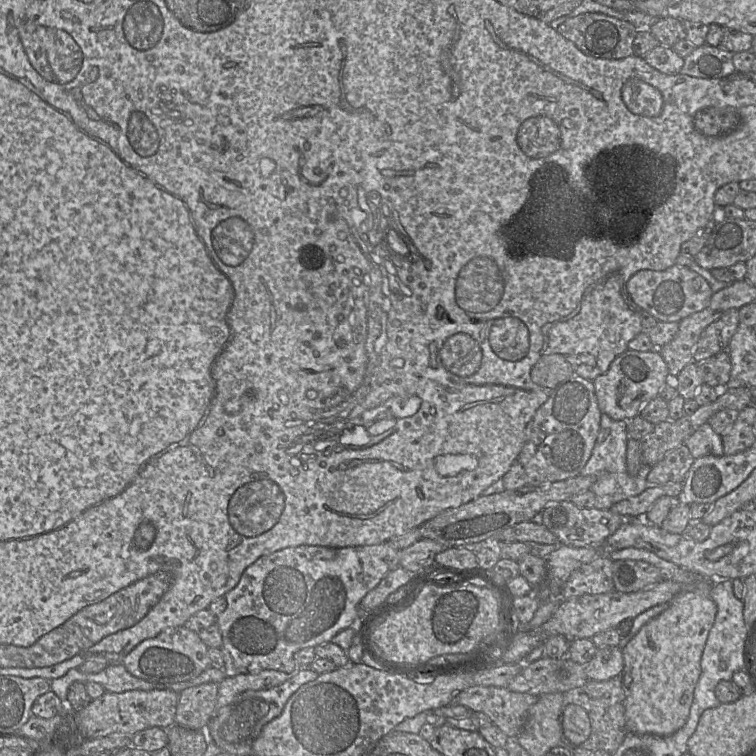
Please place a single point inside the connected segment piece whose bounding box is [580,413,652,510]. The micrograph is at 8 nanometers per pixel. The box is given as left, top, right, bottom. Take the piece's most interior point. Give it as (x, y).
(607, 462)

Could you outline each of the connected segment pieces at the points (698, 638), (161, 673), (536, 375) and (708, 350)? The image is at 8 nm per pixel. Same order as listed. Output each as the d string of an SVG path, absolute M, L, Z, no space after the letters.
M645 549L613 550L608 556L613 561L647 562L660 570L663 580L672 580L685 587L669 602L665 611L646 623L621 649L624 667L619 677L625 694L627 731L638 735L671 735L687 721L701 674L702 653L717 613L717 606L709 596L714 582L702 579Z
M184 626L169 628L153 638L140 642L123 659L133 676L154 683L169 685L192 680L211 667L208 646L198 634Z
M547 354L539 358L530 371L531 380L538 386L555 389L574 375L572 366L562 354Z
M730 309L724 312L718 320L708 325L695 346L693 362L698 363L721 351L726 351L739 324L739 309Z

